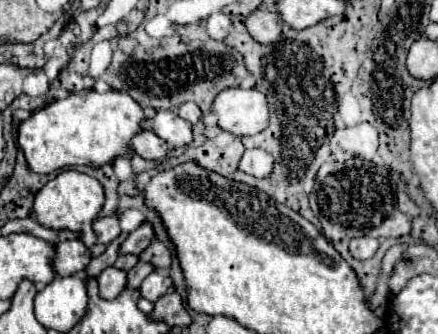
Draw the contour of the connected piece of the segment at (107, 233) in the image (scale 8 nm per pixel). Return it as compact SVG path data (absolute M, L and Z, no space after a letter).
M112 214L112 216L106 216L106 218L98 218L92 228L98 236L98 242L110 244L120 234L120 216Z

